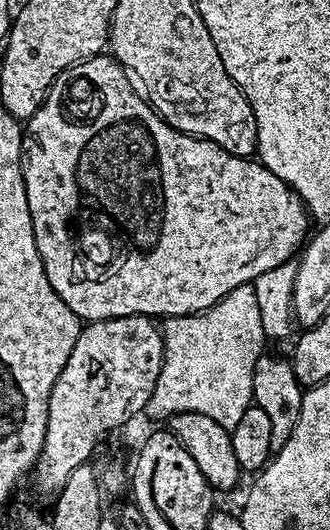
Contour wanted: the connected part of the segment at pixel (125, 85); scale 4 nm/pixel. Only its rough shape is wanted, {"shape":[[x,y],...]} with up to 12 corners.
{"shape":[[108,53],[59,72],[21,171],[86,323],[210,310],[305,201],[179,132]]}

